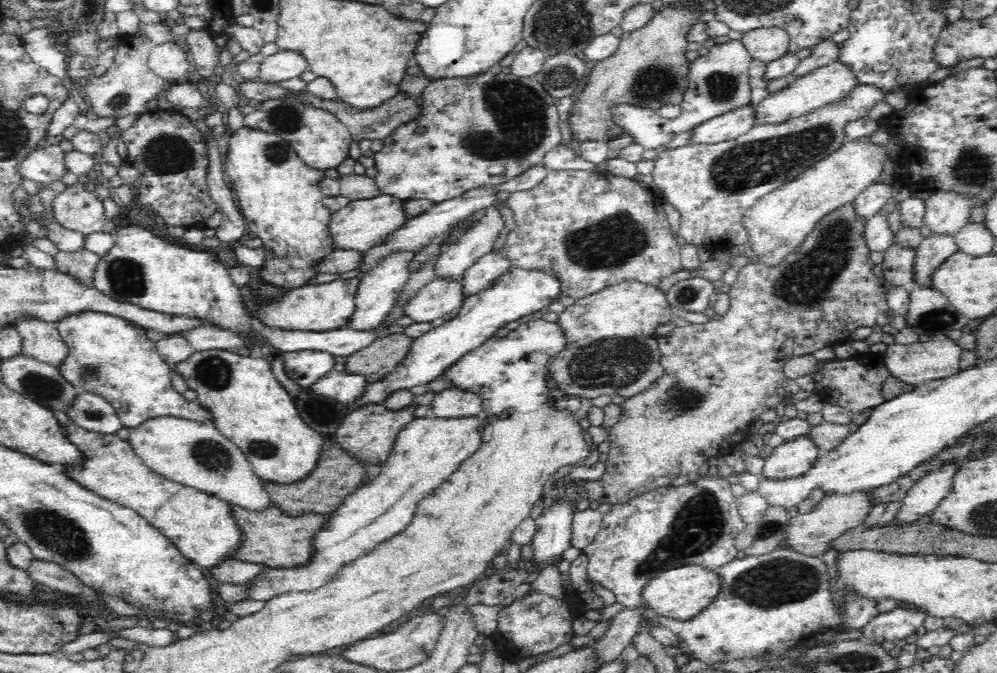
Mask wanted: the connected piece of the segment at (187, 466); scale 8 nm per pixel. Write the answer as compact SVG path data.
M171 416L154 418L148 420L142 426L130 430L128 441L132 443L134 452L143 460L143 463L154 474L166 480L190 488L197 488L199 491L221 500L221 502L227 502L229 505L238 506L252 512L268 512L276 506L270 491L265 487L263 478L254 472L254 467L252 467L252 463L248 460L245 452L231 440L228 440L228 437L224 436L212 422L192 422Z

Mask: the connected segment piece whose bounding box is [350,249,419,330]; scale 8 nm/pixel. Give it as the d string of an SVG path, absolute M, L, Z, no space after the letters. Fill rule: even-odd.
M390 249L384 253L361 277L361 282L356 296L356 312L350 320L350 327L366 330L378 324L383 318L386 318L388 312L398 299L400 290L410 276L408 264L414 260L418 254L418 249Z

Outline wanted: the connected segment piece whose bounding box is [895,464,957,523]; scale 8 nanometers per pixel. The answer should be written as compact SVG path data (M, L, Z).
M957 464L944 466L934 470L932 474L922 477L914 484L914 488L902 499L902 508L896 516L896 521L913 521L918 515L936 510L940 501L951 487L951 478Z

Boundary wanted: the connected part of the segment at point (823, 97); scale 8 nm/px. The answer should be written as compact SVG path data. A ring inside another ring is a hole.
M840 59L836 60L830 64L822 65L821 68L806 72L804 76L790 80L788 87L776 94L768 95L759 104L758 121L786 122L785 120L817 112L823 107L846 103L860 86L861 81L853 66Z

